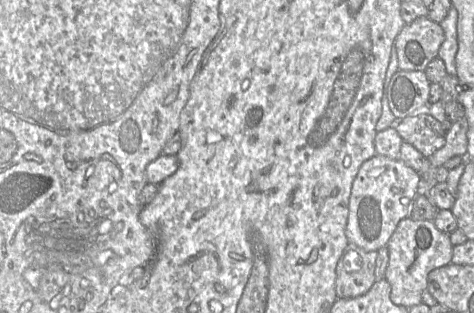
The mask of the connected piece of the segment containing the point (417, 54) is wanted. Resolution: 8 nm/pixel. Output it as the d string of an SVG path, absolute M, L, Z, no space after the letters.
M428 16L405 24L395 39L399 70L424 71L438 57L444 39L441 25Z

